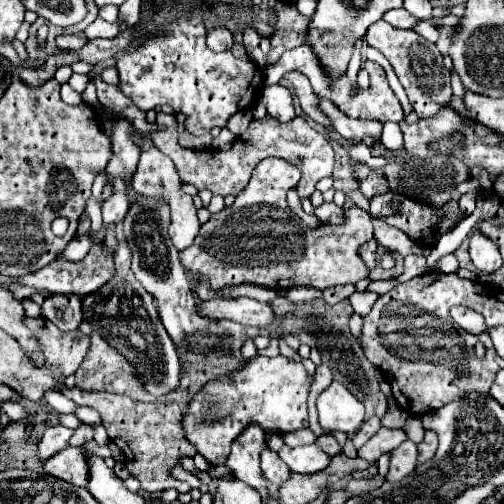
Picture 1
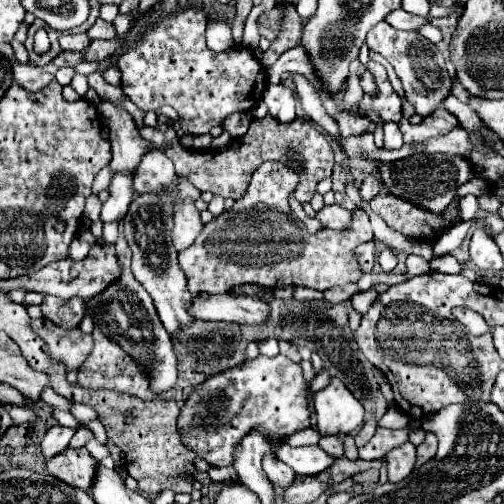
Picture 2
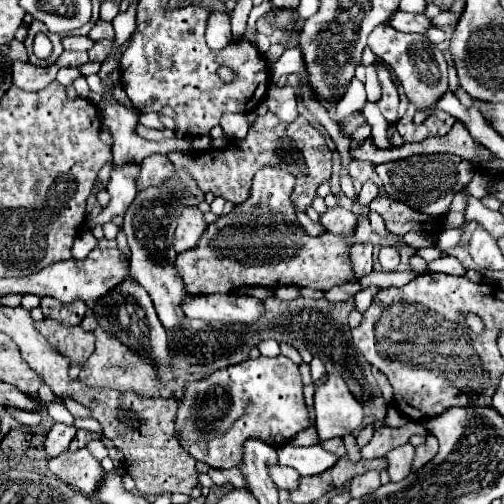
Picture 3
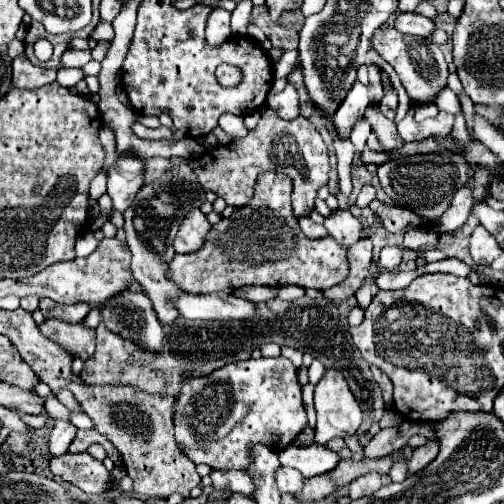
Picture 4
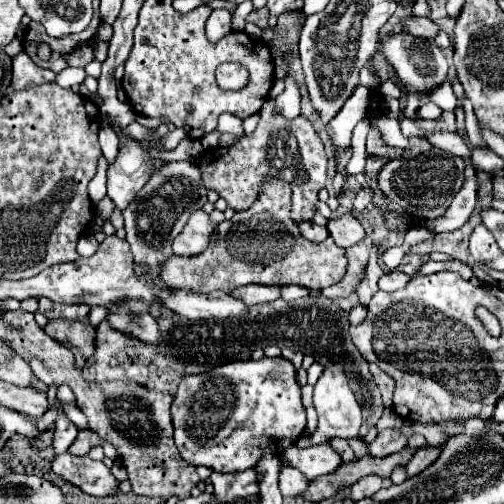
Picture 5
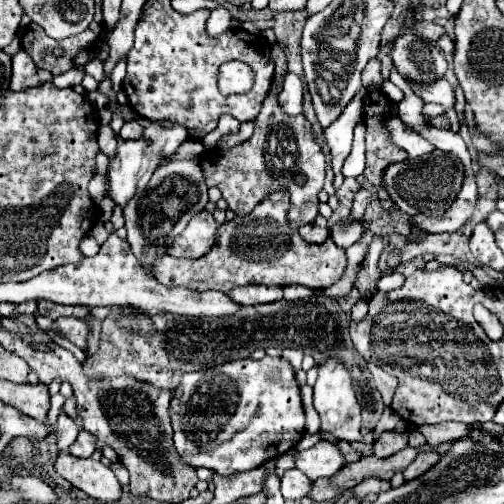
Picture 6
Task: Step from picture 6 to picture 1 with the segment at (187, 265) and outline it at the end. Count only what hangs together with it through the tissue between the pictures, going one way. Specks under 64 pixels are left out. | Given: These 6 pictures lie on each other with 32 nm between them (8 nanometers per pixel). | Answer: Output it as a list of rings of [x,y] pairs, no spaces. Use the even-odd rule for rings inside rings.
[[[264,158],[252,172],[248,186],[240,192],[240,196],[236,196],[234,204],[214,214],[206,224],[202,224],[194,244],[180,252],[182,266],[192,274],[190,284],[194,284],[196,276],[204,276],[210,280],[212,288],[224,288],[228,284],[248,282],[276,290],[286,290],[292,286],[312,286],[324,290],[328,286],[338,286],[348,282],[356,284],[358,280],[366,278],[370,270],[358,250],[364,242],[368,242],[374,236],[372,216],[366,210],[352,206],[346,210],[342,224],[320,224],[318,228],[308,228],[296,214],[292,216],[292,210],[286,204],[286,192],[297,186],[300,178],[300,168],[288,160]]]

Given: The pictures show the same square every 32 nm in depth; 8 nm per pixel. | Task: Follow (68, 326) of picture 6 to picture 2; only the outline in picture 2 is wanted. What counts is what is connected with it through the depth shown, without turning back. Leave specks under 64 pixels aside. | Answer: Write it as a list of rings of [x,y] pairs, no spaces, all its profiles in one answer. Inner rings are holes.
[[[46,318],[30,320],[30,324],[38,336],[44,336],[48,356],[52,356],[52,360],[64,364],[66,372],[78,370],[82,366],[82,362],[88,358],[88,354],[92,350],[92,336],[84,334],[80,328],[64,330]]]

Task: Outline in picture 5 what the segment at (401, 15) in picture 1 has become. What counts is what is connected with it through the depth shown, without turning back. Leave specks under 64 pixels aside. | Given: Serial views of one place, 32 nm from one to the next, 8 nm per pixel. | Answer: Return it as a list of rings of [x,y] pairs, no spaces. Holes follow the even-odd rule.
[[[404,16],[400,20],[402,32],[420,36],[420,38],[434,38],[438,34],[438,26],[430,18],[420,18],[420,16]]]

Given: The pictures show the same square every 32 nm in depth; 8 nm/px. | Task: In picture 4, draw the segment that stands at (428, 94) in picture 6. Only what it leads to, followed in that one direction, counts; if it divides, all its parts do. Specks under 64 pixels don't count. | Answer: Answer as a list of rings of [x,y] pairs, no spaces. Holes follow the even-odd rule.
[[[446,88],[446,90],[442,92],[442,96],[438,96],[438,102],[436,102],[436,106],[438,106],[440,110],[444,110],[444,112],[450,112],[450,114],[454,114],[454,116],[458,116],[458,114],[462,114],[462,116],[464,116],[462,104],[458,102],[456,94],[454,94],[450,88]]]

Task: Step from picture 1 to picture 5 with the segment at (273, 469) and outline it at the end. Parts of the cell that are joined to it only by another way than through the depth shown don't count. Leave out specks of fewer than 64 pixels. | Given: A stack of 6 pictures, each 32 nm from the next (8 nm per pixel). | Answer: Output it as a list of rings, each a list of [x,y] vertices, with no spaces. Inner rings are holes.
[[[284,466],[284,468],[280,470],[278,484],[280,484],[280,492],[282,492],[284,496],[300,496],[300,492],[304,492],[308,480],[306,480],[306,476],[304,476],[300,470]]]

